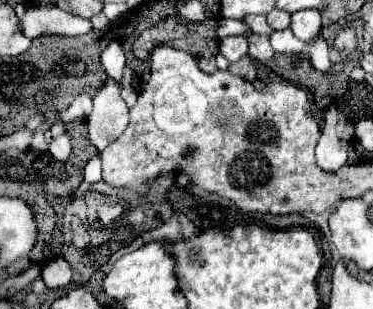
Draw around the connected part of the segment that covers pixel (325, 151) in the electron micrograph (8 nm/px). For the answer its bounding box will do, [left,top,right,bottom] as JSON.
[315,104,349,172]

